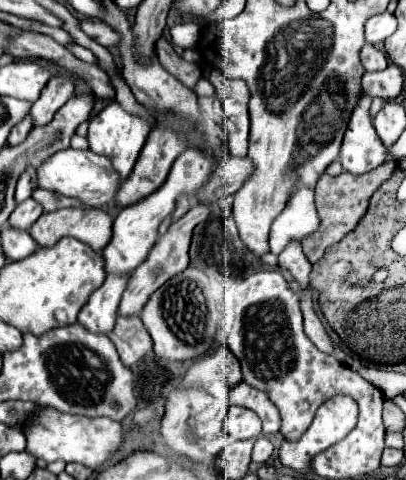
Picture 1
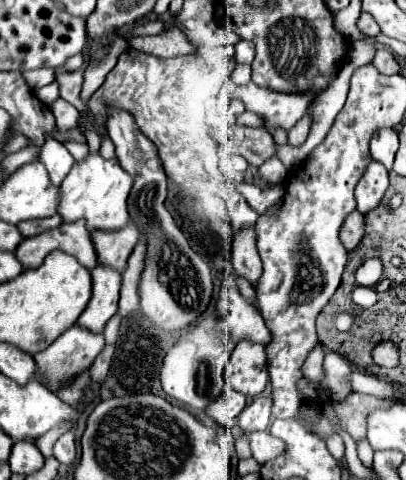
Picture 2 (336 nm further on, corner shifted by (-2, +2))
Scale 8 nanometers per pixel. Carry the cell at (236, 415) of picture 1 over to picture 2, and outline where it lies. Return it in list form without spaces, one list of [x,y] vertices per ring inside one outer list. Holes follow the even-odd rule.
[[[227,387],[223,391],[223,395],[217,397],[217,401],[213,401],[213,405],[209,405],[207,415],[211,415],[217,423],[229,427],[231,431],[237,431],[237,417],[245,409],[245,405],[247,405],[245,395]]]

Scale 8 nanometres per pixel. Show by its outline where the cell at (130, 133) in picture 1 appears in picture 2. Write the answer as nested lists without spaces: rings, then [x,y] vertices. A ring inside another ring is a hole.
[[[93,153],[85,161],[75,163],[69,175],[63,179],[57,215],[63,219],[63,223],[85,219],[85,227],[89,231],[117,231],[129,223],[127,197],[131,185],[133,185],[131,175],[121,169],[117,159],[107,161],[99,153]]]

